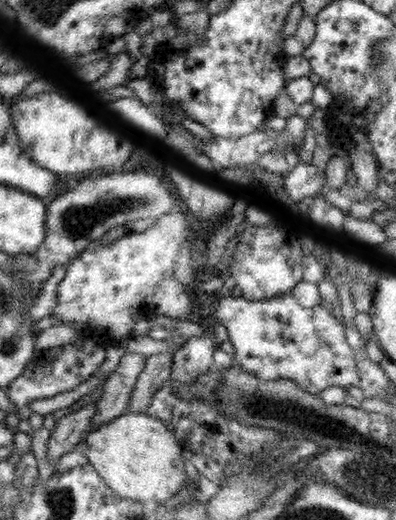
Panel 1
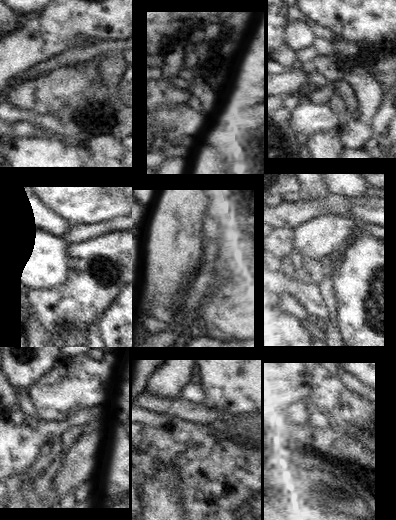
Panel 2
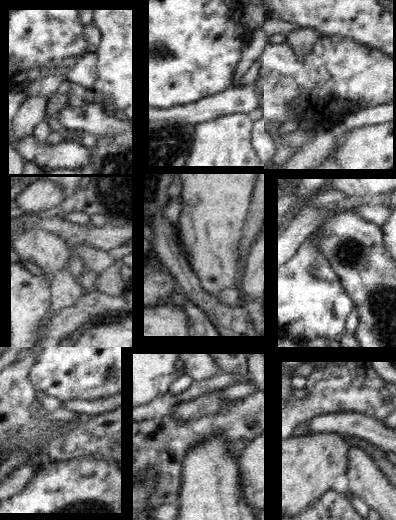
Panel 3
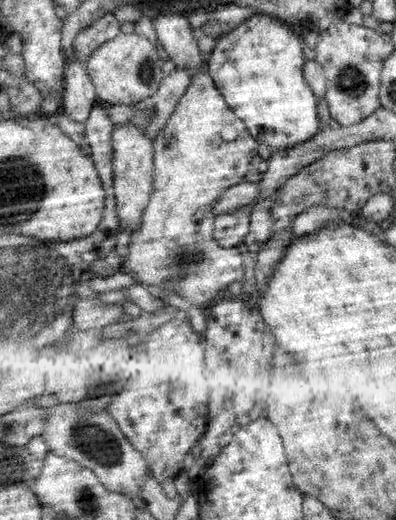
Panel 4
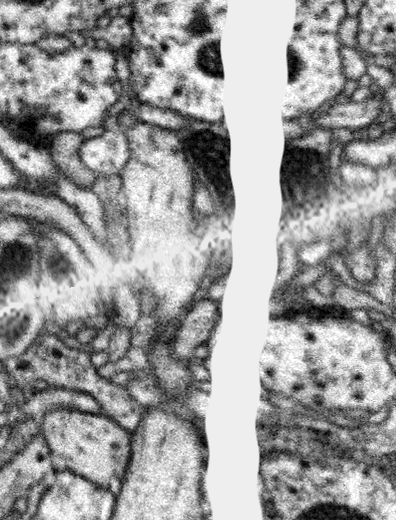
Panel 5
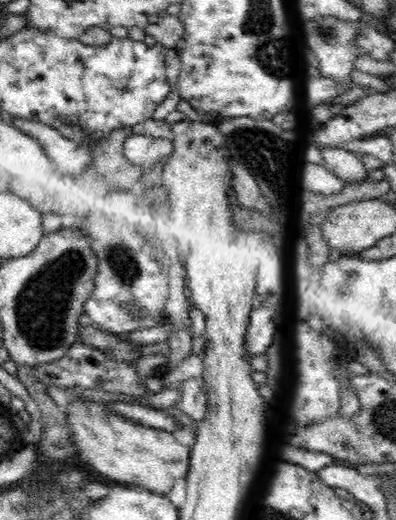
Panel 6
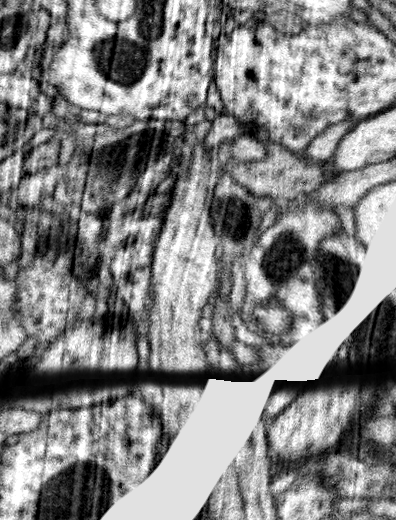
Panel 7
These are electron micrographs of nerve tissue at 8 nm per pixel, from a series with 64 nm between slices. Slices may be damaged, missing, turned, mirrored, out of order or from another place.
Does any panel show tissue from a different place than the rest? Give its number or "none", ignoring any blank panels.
4

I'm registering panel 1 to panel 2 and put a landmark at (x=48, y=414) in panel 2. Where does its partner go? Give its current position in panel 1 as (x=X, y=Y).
(x=28, y=403)

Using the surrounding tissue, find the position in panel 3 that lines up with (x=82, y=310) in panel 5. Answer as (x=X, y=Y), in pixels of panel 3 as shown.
(x=312, y=324)

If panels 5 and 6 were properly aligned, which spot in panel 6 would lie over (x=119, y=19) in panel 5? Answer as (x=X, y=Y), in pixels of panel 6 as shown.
(x=170, y=16)

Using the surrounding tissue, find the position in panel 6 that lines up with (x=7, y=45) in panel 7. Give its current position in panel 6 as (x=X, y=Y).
(x=331, y=46)

